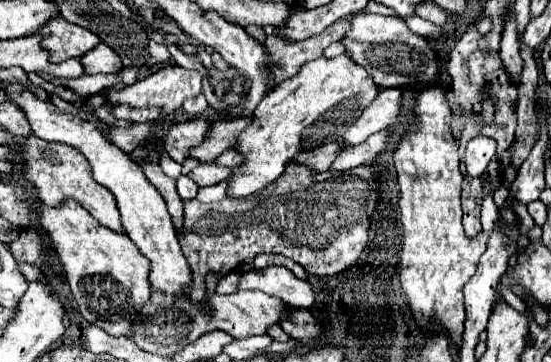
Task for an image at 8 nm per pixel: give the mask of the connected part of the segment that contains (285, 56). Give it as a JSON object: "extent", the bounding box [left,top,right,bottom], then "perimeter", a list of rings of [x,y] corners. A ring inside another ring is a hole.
{"extent":[264,16,354,86],"perimeter":[[[346,16],[334,22],[332,26],[328,26],[328,30],[324,30],[322,34],[316,34],[302,42],[288,42],[278,36],[268,36],[264,42],[264,48],[272,56],[272,64],[276,64],[276,68],[272,68],[274,86],[278,86],[286,78],[296,76],[306,62],[320,58],[326,46],[330,46],[332,42],[338,42],[340,36],[348,32],[352,18],[354,16]]]}

